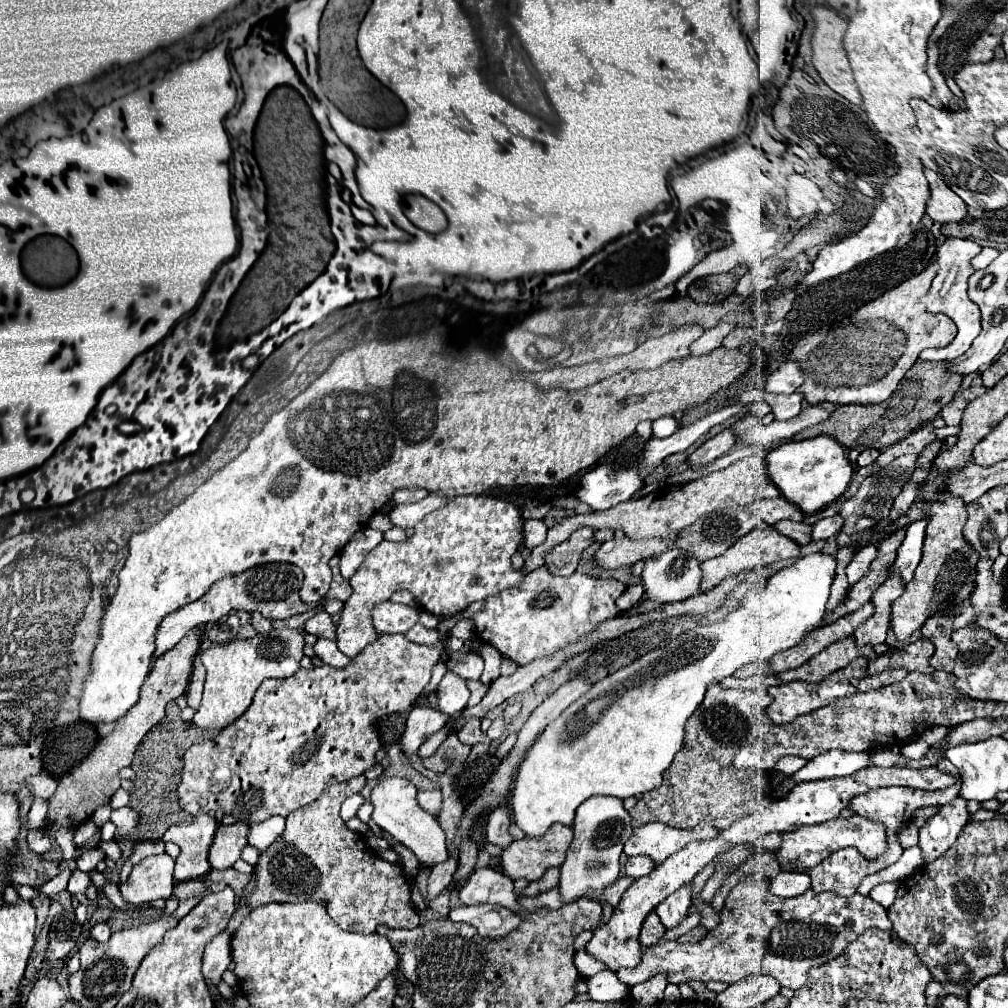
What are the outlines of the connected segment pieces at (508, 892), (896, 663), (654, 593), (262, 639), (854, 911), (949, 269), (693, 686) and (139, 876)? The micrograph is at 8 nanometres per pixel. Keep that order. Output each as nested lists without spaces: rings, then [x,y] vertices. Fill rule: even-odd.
[[[475,869],[467,883],[459,889],[459,899],[465,905],[479,903],[497,903],[509,907],[511,911],[519,909],[517,895],[513,893],[513,881],[495,869]]]
[[[919,639],[903,649],[889,649],[885,655],[881,655],[869,663],[867,673],[877,675],[885,669],[907,669],[907,671],[931,673],[933,667],[929,665],[929,659],[931,659],[933,651],[935,651],[933,643]]]
[[[669,549],[661,555],[655,555],[645,561],[643,569],[643,587],[645,597],[659,603],[675,603],[693,597],[699,591],[701,569],[697,559],[693,559],[687,551]],[[675,559],[683,559],[681,573],[673,571]]]
[[[271,629],[267,635],[255,635],[253,639],[233,639],[223,645],[213,645],[207,651],[201,653],[201,661],[207,669],[207,681],[203,691],[201,707],[197,709],[193,723],[201,729],[223,729],[229,723],[233,723],[241,713],[247,711],[251,705],[253,693],[265,679],[275,677],[291,677],[299,669],[299,661],[303,659],[303,647],[305,647],[305,631],[303,629]]]
[[[741,843],[733,845],[713,861],[715,869],[727,865],[731,873],[743,873],[737,885],[727,895],[721,909],[721,923],[715,929],[711,929],[703,939],[695,943],[663,941],[655,947],[649,947],[643,951],[641,965],[633,969],[621,969],[617,977],[629,987],[645,983],[659,973],[675,985],[689,981],[723,981],[731,985],[749,975],[763,973],[775,977],[781,987],[797,991],[807,983],[809,969],[839,957],[847,949],[847,945],[867,929],[879,927],[891,931],[894,939],[899,938],[893,931],[892,923],[889,923],[885,907],[875,903],[871,897],[863,897],[859,893],[841,897],[833,891],[815,895],[815,891],[809,889],[799,897],[783,899],[769,891],[769,879],[759,877],[761,869],[753,867],[751,859],[755,859],[753,845]]]
[[[949,237],[939,249],[937,249],[937,263],[939,263],[939,273],[933,279],[933,285],[929,289],[929,293],[921,299],[925,309],[929,313],[943,313],[947,317],[951,317],[959,329],[957,337],[951,341],[951,345],[943,348],[930,348],[923,350],[919,359],[923,361],[951,361],[961,357],[973,343],[973,339],[981,333],[981,311],[979,307],[967,297],[967,279],[973,273],[971,267],[971,259],[981,251],[981,245],[969,239],[960,239]]]
[[[811,553],[797,559],[791,567],[777,571],[761,591],[749,591],[739,607],[729,613],[721,623],[697,625],[695,629],[685,631],[669,645],[649,651],[631,665],[619,669],[617,673],[597,681],[589,693],[577,699],[567,707],[547,729],[535,739],[529,747],[523,763],[517,769],[511,789],[511,815],[513,823],[527,837],[541,837],[553,823],[573,825],[577,807],[593,795],[611,795],[619,799],[637,797],[647,791],[661,787],[661,775],[671,765],[675,753],[683,745],[685,721],[701,705],[703,695],[711,683],[723,681],[727,675],[733,675],[739,667],[753,661],[769,661],[775,653],[797,647],[805,637],[821,627],[825,617],[825,605],[829,601],[829,589],[835,579],[837,559],[827,553]],[[613,695],[615,699],[605,707],[597,719],[589,719],[585,713],[587,703]]]
[[[167,853],[145,857],[133,867],[129,879],[119,887],[121,895],[131,905],[141,905],[173,895],[173,859]]]

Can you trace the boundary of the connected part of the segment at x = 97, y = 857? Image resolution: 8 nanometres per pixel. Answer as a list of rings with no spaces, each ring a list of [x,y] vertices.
[[[85,849],[83,855],[77,859],[79,871],[95,871],[95,867],[105,859],[105,853],[101,849]]]

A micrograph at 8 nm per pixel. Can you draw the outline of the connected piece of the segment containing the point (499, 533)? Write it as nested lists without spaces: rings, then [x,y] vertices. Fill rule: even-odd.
[[[459,495],[453,497],[447,505],[441,509],[429,513],[425,519],[421,519],[415,525],[413,537],[409,537],[403,543],[389,543],[381,541],[373,551],[367,553],[355,575],[349,579],[353,587],[353,595],[345,601],[345,607],[341,611],[341,621],[337,627],[337,645],[339,651],[347,657],[355,657],[361,653],[369,643],[373,643],[379,635],[373,629],[371,623],[371,609],[375,603],[381,603],[391,597],[397,589],[407,589],[415,595],[419,605],[437,615],[437,617],[451,617],[455,613],[461,613],[467,609],[469,603],[481,601],[489,595],[497,595],[503,589],[517,587],[523,579],[521,571],[511,567],[511,555],[519,549],[523,543],[523,517],[519,509],[507,501],[493,499],[487,495]]]

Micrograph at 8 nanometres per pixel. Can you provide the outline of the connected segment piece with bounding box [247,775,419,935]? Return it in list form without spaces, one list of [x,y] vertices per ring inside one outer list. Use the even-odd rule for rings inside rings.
[[[365,775],[353,777],[337,785],[329,785],[319,799],[315,799],[307,807],[293,811],[287,817],[287,827],[283,835],[267,851],[261,853],[255,865],[255,889],[251,891],[251,895],[247,895],[249,909],[257,909],[259,905],[265,905],[269,901],[289,901],[289,903],[321,901],[329,907],[329,915],[341,929],[363,933],[363,935],[375,933],[377,925],[387,925],[397,929],[415,929],[419,925],[419,913],[411,903],[411,885],[403,875],[401,865],[383,861],[371,849],[365,835],[351,831],[339,815],[341,803],[349,795],[359,793],[363,785],[365,785]]]

